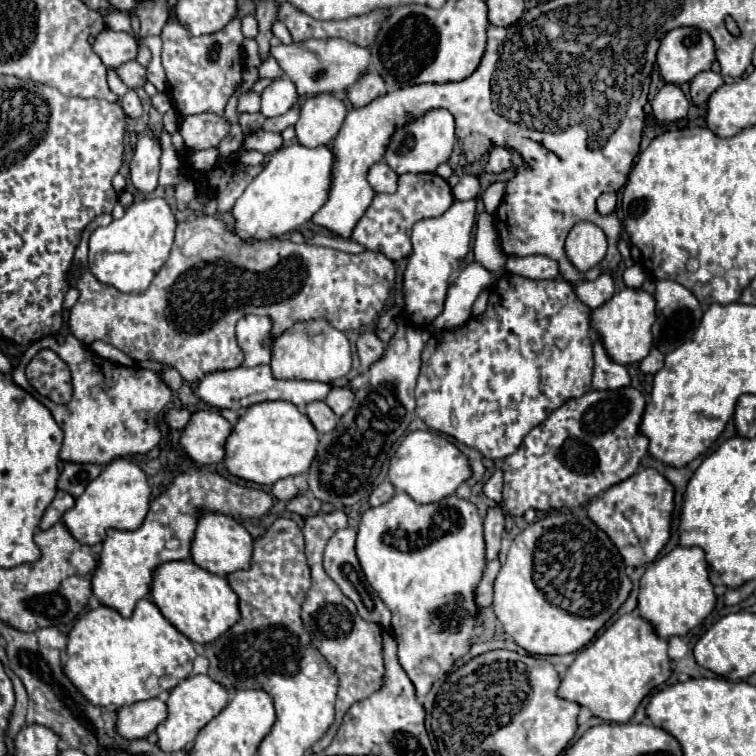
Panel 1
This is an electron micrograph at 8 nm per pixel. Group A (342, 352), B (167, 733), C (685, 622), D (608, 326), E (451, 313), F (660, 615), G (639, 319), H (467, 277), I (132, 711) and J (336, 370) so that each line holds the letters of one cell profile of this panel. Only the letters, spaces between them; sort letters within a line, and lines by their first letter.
A J
B
C F
D G
E H
I

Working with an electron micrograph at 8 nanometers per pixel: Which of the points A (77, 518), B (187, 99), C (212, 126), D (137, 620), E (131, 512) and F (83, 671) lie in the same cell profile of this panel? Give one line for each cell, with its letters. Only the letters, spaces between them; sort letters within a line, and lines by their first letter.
A E
B
C
D F

